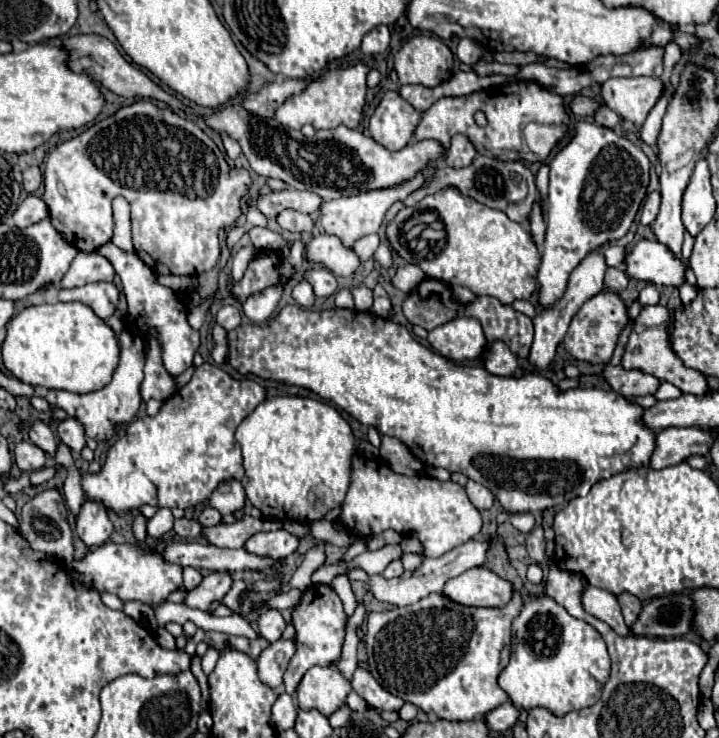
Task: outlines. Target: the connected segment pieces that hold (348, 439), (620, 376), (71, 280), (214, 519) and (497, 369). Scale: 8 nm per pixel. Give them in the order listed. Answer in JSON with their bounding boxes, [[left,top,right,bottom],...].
[[236,397,354,521],[602,300,660,397],[60,253,116,287],[200,507,222,527],[484,341,518,375]]

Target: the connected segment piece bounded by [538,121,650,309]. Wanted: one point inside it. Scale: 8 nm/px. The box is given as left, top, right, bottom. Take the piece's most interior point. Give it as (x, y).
(597, 182)

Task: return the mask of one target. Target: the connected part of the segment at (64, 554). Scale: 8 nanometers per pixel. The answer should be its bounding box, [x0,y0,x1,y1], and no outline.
[20,489,74,563]

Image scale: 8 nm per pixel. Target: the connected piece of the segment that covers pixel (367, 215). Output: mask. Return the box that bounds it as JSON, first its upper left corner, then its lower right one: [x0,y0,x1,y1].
[320,169,434,249]

